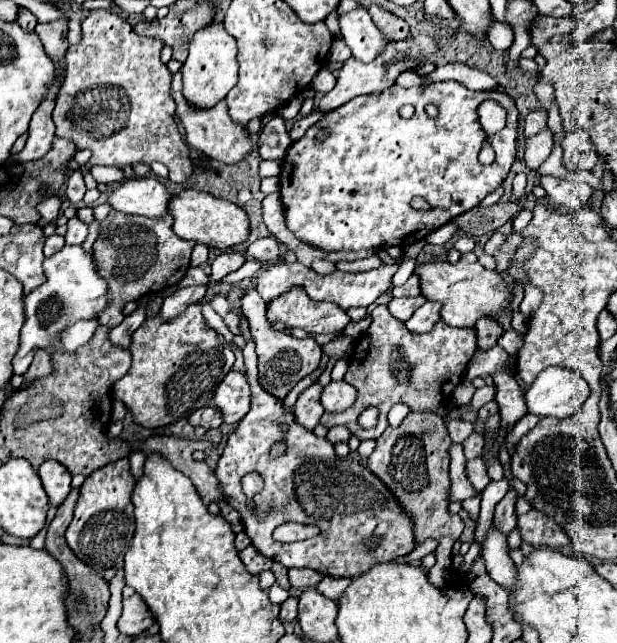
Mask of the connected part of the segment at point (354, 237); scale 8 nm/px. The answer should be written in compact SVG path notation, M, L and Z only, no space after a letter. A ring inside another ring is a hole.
M458 81L410 89L394 85L382 93L352 99L312 125L306 135L288 149L284 169L280 173L280 195L286 207L286 225L298 239L324 251L412 245L426 239L432 231L446 225L454 217L478 207L480 201L506 179L516 155L516 127L518 111L512 97L498 91L470 91ZM486 99L496 99L496 103L506 109L506 127L494 135L488 135L478 121L478 105ZM406 103L414 105L418 111L410 119L402 119L398 115L398 109ZM428 103L438 107L436 117L428 117L424 113ZM326 123L330 123L330 137L316 141L316 133ZM484 143L490 143L496 153L496 161L492 165L480 165L478 161L478 153ZM414 197L424 197L430 209L412 209L410 201Z

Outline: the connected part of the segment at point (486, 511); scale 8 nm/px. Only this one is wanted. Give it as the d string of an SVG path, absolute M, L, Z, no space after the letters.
M506 477L502 481L490 481L488 487L484 489L484 493L482 493L482 507L480 507L480 521L478 521L478 529L476 529L478 543L484 543L490 519L494 517L494 507L506 495L508 489L510 489L510 483L508 483Z

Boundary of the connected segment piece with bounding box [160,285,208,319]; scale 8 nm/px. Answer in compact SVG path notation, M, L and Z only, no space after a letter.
M190 285L190 287L178 289L174 295L164 299L164 303L160 307L160 315L164 315L164 319L174 319L190 303L198 303L206 295L206 289L208 289L208 285Z

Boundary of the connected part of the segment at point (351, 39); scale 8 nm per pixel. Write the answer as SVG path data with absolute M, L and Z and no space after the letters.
M356 7L354 11L340 15L340 33L352 55L364 63L374 61L378 51L386 45L386 39L382 39L364 7Z

